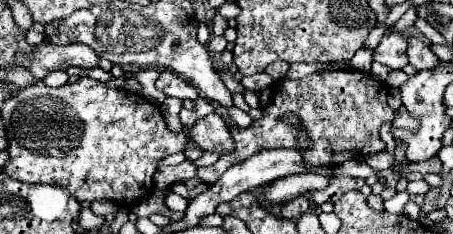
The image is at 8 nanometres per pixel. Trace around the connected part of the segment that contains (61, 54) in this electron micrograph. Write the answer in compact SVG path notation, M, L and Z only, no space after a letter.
M41 42L33 58L19 60L25 68L31 68L33 76L43 80L51 70L65 70L69 66L81 68L99 68L99 56L91 46L85 44L69 44L69 46L55 46L49 42Z

